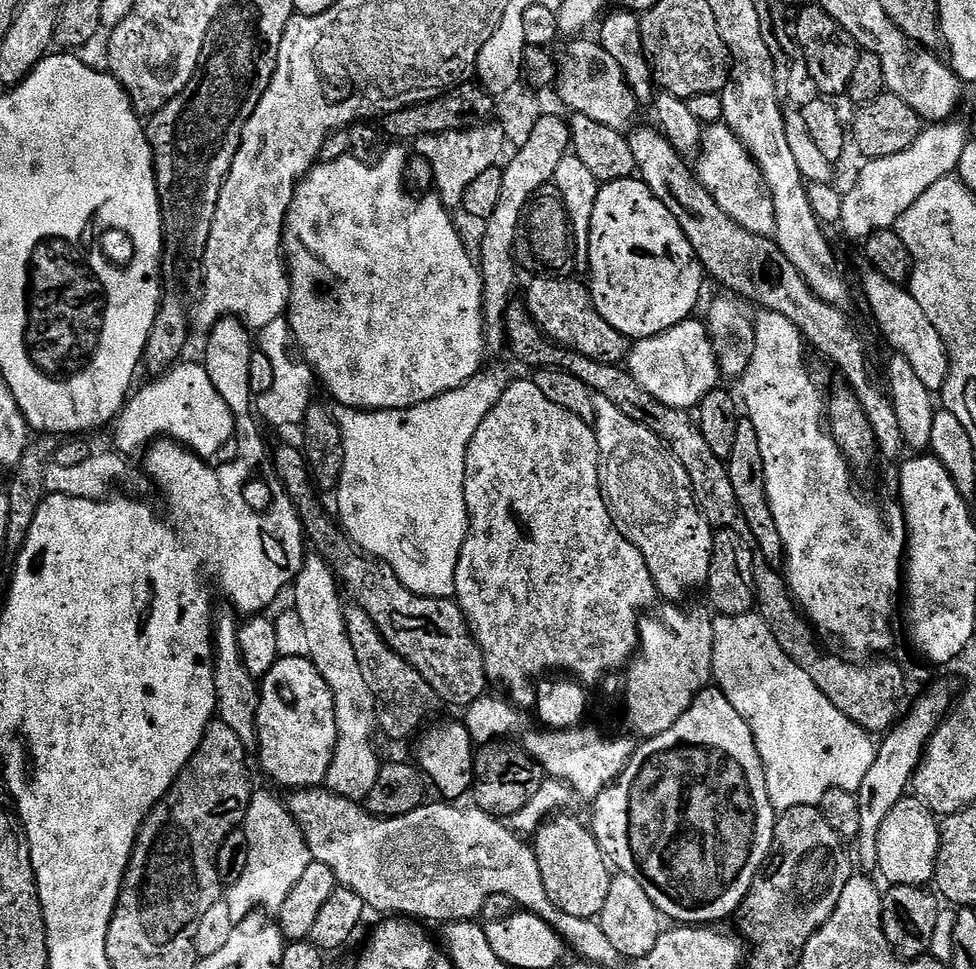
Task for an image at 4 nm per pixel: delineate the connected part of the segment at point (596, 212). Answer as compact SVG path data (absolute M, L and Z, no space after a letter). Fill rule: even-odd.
M639 178L609 180L601 183L599 190L600 193L597 196L597 201L594 202L593 217L590 218L586 249L588 268L592 271L592 277L586 280L586 285L591 292L591 304L598 314L601 315L602 319L605 319L615 330L620 331L629 341L645 340L651 336L668 332L671 328L678 326L683 320L689 319L695 313L692 311L700 304L700 291L704 288L704 280L706 281L705 270L700 264L700 260L697 258L691 242L686 238L684 228L678 222L678 218L674 218L674 214L670 214L670 210L666 210L666 206L662 206L662 202L658 202L658 198L654 198L654 194L643 180Z

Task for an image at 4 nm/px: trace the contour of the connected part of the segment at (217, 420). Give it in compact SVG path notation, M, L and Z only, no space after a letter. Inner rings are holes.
M186 361L177 363L164 375L155 379L158 381L140 390L138 388L125 401L120 415L116 417L120 422L120 444L128 448L125 457L135 457L140 447L143 449L151 445L157 439L156 428L172 428L171 439L183 445L192 440L191 451L201 458L219 457L221 453L217 450L216 444L227 445L231 441L234 413L212 384L205 365ZM156 412L160 412L160 416L168 412L168 424L164 424L164 420L156 420ZM208 440L216 440L216 444L208 444Z

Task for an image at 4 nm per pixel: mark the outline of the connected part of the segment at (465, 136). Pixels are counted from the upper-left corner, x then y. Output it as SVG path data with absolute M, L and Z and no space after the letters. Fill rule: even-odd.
M484 122L459 132L421 136L415 141L414 147L432 163L432 180L436 183L435 195L439 196L444 204L447 200L457 200L460 205L463 205L464 195L471 183L486 170L497 167L501 163L499 160L505 159L504 150L506 151L503 130L492 122Z

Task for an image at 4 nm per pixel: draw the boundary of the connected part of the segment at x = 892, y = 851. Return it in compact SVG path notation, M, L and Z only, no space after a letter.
M903 798L897 802L878 830L876 867L879 874L888 879L889 885L924 886L936 874L936 854L940 849L940 824L923 800L911 799Z

